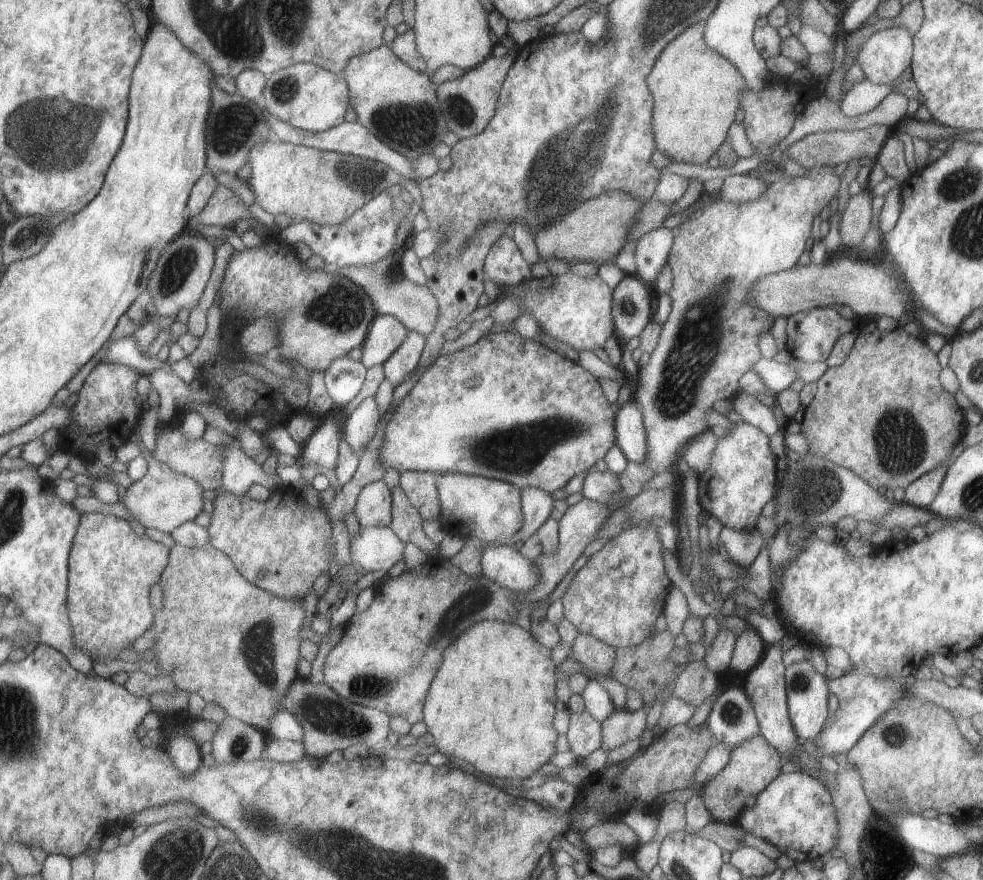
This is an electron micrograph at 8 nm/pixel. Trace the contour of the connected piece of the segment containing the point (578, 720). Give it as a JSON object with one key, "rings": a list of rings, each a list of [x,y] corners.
{"rings":[[[588,710],[580,714],[571,713],[565,735],[570,743],[570,750],[580,759],[602,748],[602,726],[599,720],[588,714]]]}

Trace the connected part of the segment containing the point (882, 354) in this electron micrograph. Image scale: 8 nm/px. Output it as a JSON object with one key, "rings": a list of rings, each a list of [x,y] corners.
{"rings":[[[903,326],[891,331],[876,328],[860,334],[848,358],[840,366],[828,367],[817,380],[815,397],[804,407],[802,422],[796,428],[808,441],[807,454],[830,459],[832,464],[852,470],[874,490],[880,486],[905,489],[947,460],[955,441],[963,438],[967,431],[964,409],[940,382],[942,369],[938,355],[930,350],[926,341],[912,337]]]}

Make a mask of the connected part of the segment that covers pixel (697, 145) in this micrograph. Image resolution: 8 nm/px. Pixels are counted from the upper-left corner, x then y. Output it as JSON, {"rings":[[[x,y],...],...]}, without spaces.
{"rings":[[[706,22],[694,24],[669,42],[654,63],[652,72],[646,78],[646,84],[654,98],[652,128],[657,148],[664,151],[664,154],[674,162],[707,166],[711,156],[717,152],[722,142],[727,140],[726,134],[735,121],[736,112],[740,107],[740,94],[744,92],[747,83],[742,72],[732,62],[706,44],[704,30]]]}

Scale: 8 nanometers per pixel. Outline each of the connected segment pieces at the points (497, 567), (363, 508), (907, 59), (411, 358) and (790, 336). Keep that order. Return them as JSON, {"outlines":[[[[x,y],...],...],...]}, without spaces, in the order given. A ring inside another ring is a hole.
{"outlines":[[[[489,544],[482,550],[483,575],[512,592],[528,592],[540,580],[538,566],[514,546]]],[[[384,480],[372,481],[360,491],[355,515],[361,526],[384,526],[392,524],[393,498]]],[[[886,21],[885,27],[864,42],[856,64],[874,84],[891,84],[911,66],[914,39],[910,30]]],[[[408,330],[406,340],[383,364],[385,378],[390,380],[390,384],[397,387],[416,373],[425,344],[426,336],[414,330]]],[[[834,307],[813,308],[805,310],[788,318],[786,328],[787,347],[793,357],[800,362],[810,364],[813,362],[827,362],[836,340],[855,329],[855,322],[844,318]]]]}

